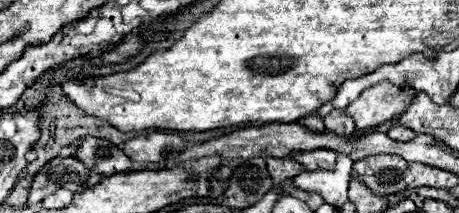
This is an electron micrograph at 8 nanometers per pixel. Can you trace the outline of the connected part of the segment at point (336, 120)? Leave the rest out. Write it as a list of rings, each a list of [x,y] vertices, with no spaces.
[[[336,109],[324,117],[324,123],[326,123],[328,131],[334,131],[338,135],[348,135],[348,133],[354,131],[352,117],[342,113],[342,111],[336,111]]]

